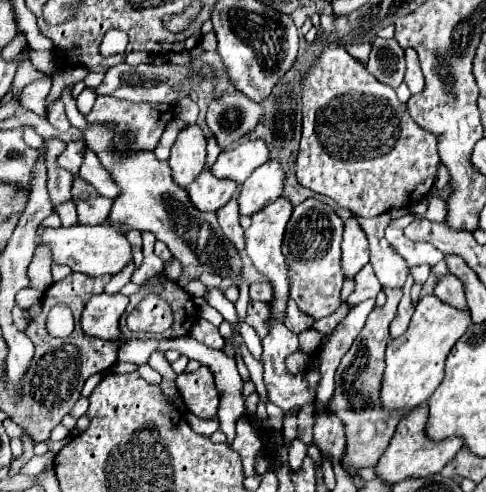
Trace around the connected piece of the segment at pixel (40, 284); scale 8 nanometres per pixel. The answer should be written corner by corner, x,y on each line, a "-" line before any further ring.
40,245
34,251
34,257
28,265
28,277
30,277
30,287
44,293
48,289
48,285
52,285
52,277
50,277
50,265
52,265
52,255
50,249

